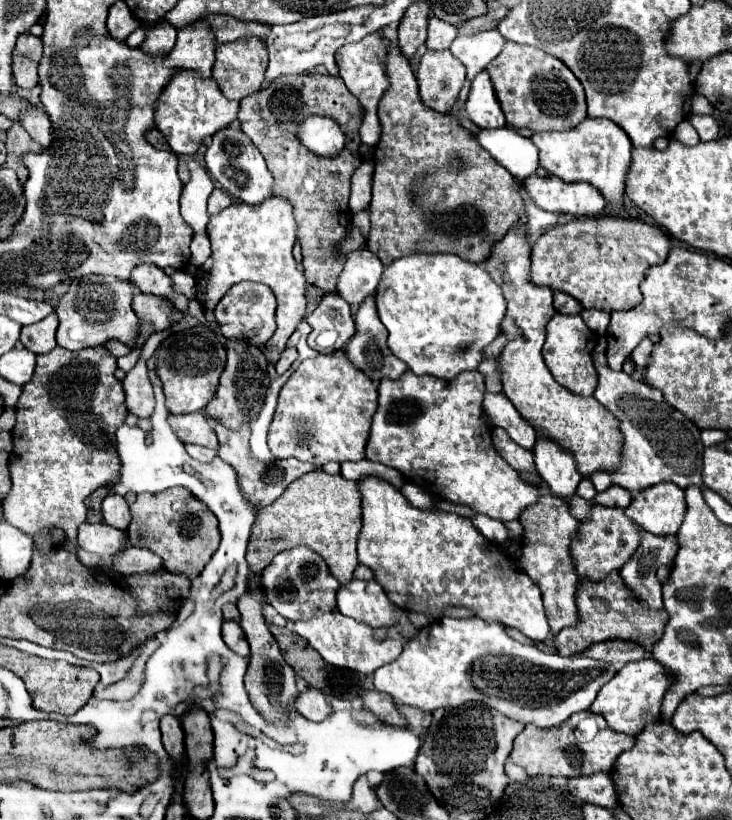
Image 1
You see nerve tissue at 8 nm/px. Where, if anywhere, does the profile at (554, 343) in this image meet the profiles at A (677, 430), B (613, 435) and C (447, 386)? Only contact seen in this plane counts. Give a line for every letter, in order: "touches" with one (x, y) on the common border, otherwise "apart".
A: touches (594, 365)
B: touches (549, 369)
C: apart

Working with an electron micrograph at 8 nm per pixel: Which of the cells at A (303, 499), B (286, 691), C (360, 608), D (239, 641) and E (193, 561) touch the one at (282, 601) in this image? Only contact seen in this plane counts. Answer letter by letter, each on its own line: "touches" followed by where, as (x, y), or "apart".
A: touches (309, 549)
B: touches (261, 588)
C: touches (336, 596)
D: apart
E: apart

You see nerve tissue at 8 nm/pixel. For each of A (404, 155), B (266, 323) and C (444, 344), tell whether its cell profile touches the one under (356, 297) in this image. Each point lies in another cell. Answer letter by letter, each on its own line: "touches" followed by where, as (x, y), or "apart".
A: touches (375, 255)
B: apart
C: touches (379, 281)

